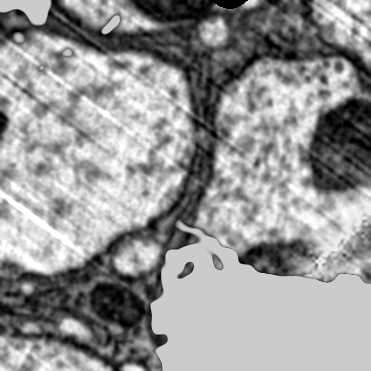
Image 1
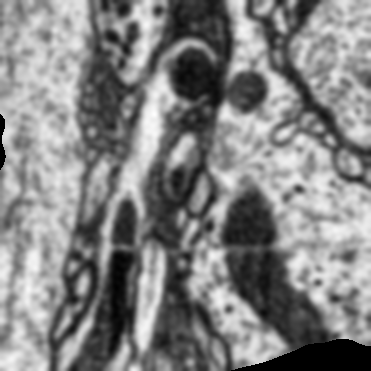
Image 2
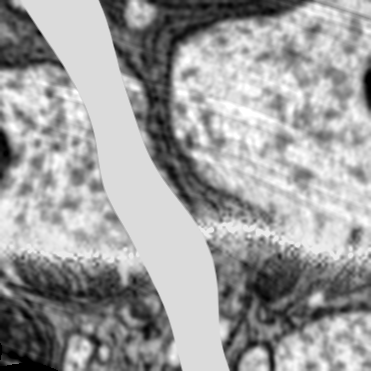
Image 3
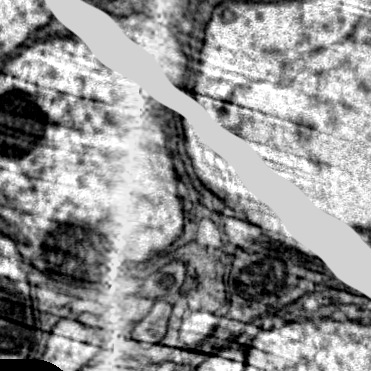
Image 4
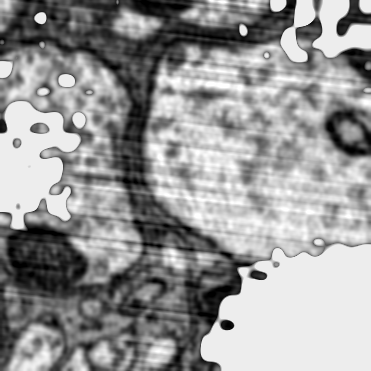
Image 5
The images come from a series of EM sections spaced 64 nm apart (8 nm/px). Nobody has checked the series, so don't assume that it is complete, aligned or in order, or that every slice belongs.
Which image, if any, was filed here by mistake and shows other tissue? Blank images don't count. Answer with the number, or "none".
2

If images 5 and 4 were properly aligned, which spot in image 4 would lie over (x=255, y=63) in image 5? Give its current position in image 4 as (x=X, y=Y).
(x=307, y=14)

